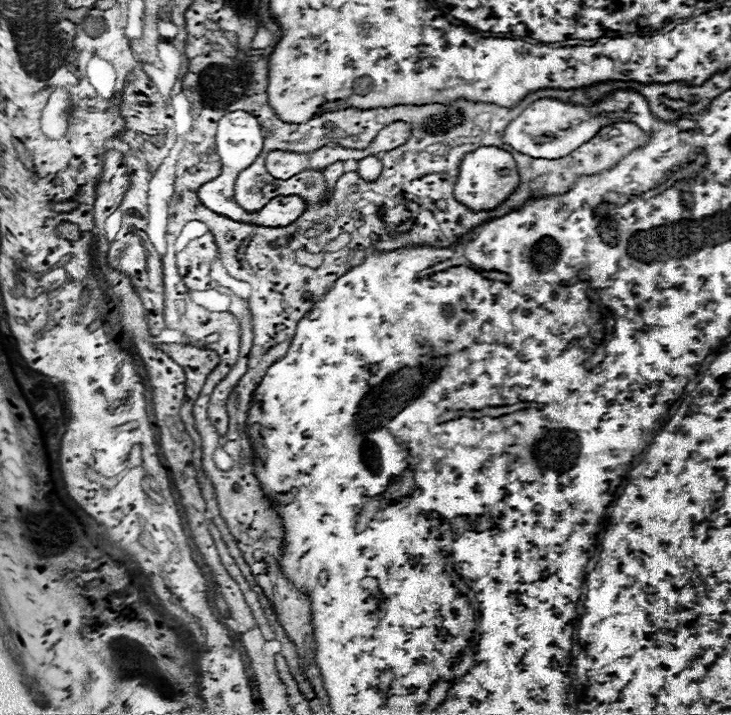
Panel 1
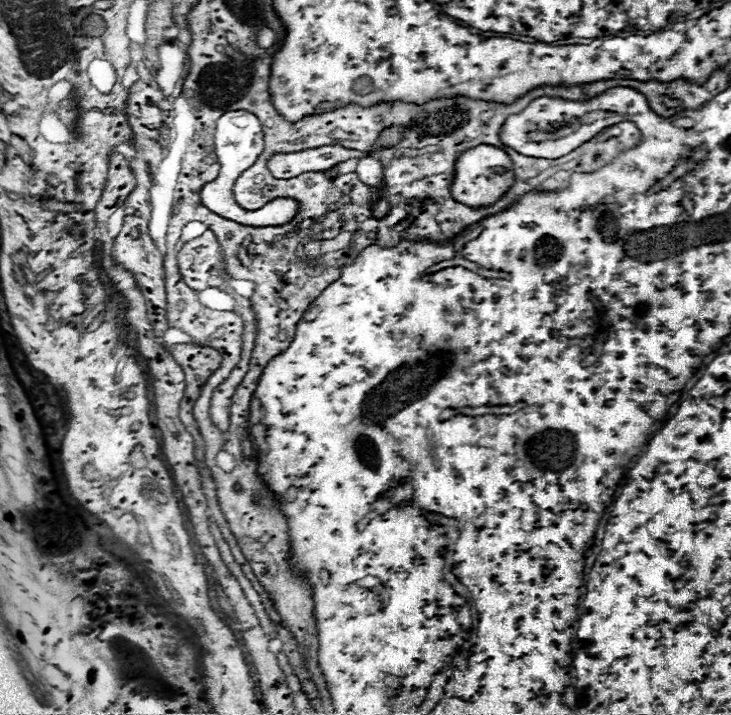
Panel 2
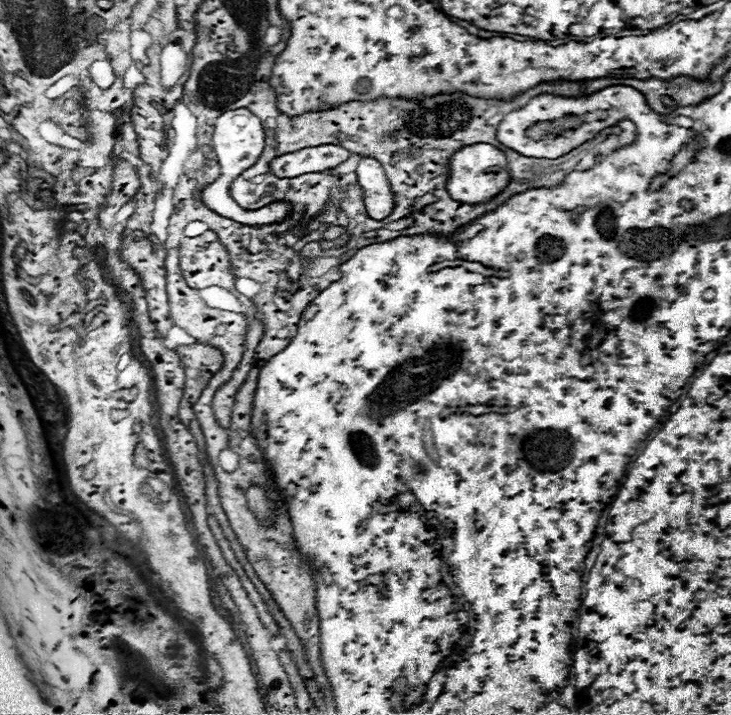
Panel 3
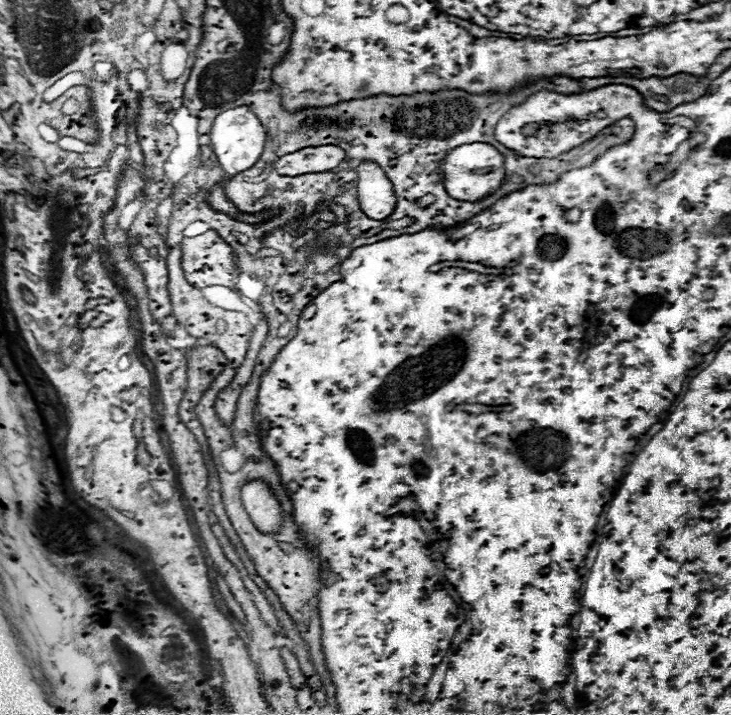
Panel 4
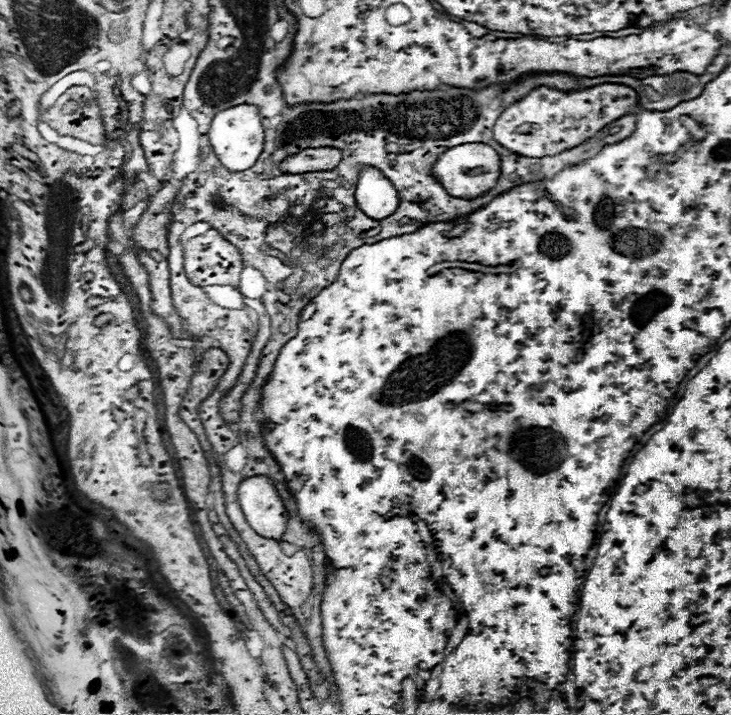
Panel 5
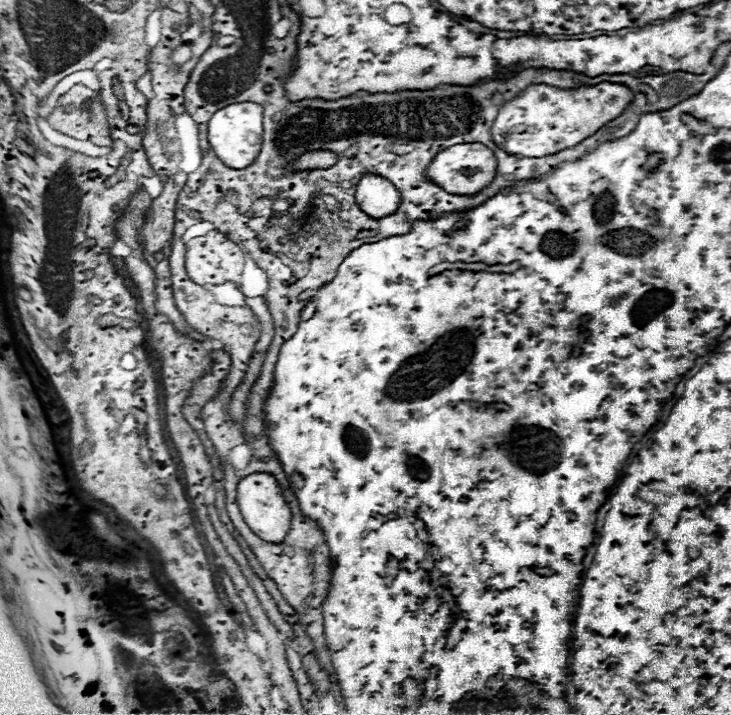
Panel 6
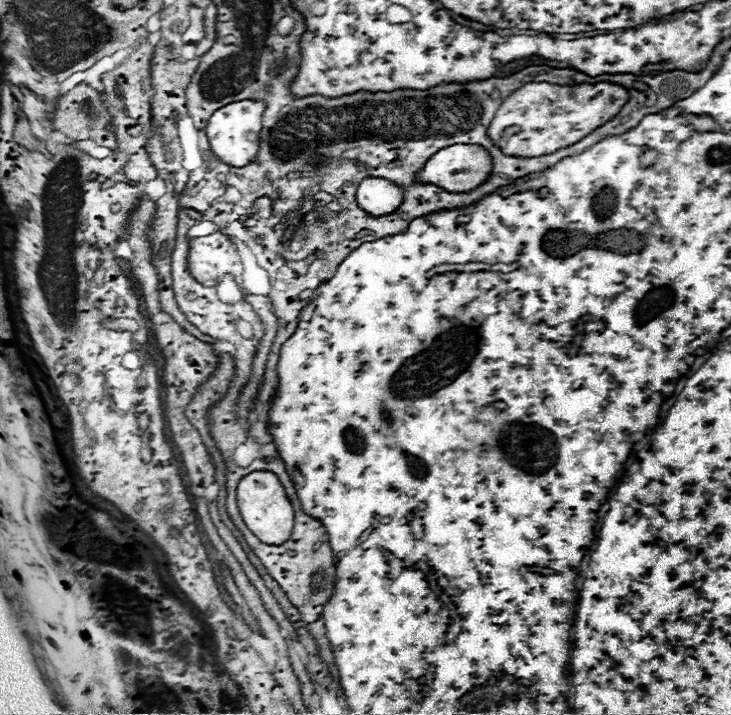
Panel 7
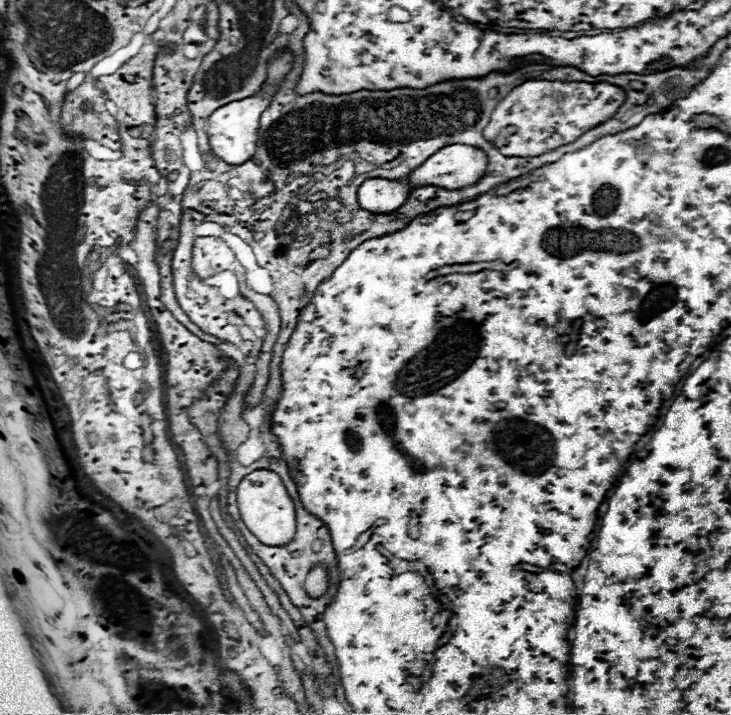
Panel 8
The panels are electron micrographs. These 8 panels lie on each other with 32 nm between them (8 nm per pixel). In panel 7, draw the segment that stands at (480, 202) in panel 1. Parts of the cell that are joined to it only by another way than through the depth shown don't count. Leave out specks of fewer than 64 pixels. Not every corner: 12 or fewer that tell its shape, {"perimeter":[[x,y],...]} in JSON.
{"perimeter":[[478,144],[438,150],[416,178],[466,192],[490,176]]}

